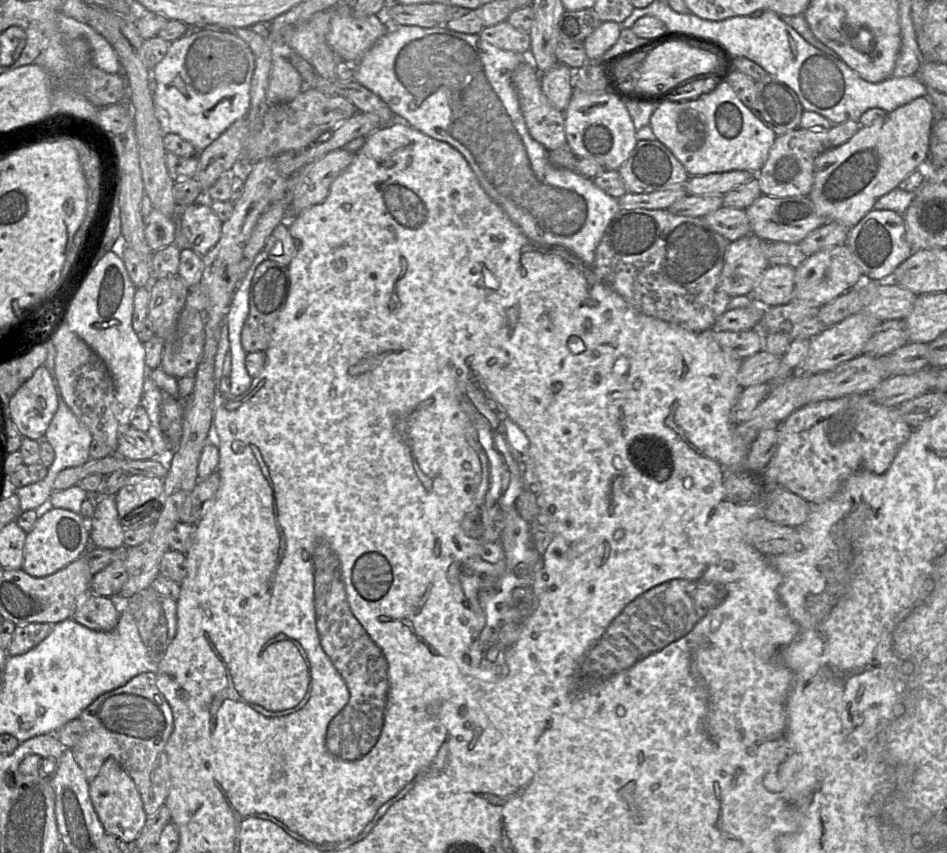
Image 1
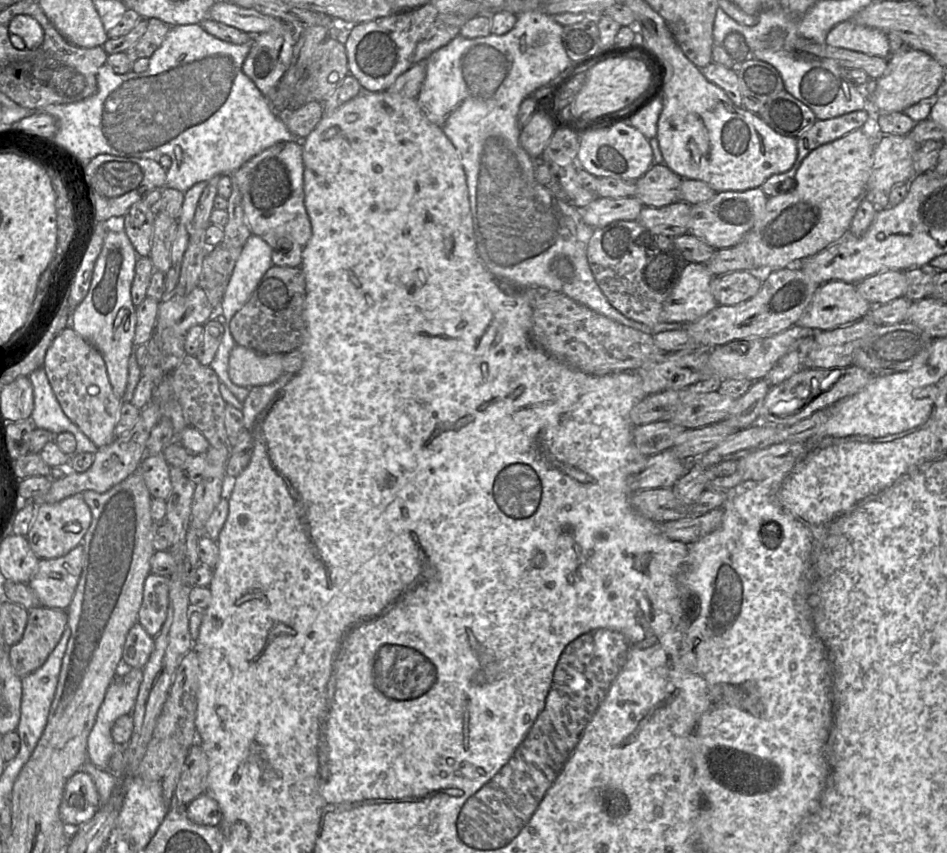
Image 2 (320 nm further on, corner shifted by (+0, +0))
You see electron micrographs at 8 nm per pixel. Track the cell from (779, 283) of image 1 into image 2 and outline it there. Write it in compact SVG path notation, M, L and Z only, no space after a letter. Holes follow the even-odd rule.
M733 271L716 276L710 290L718 305L736 305L753 298L762 286L762 281L751 271Z

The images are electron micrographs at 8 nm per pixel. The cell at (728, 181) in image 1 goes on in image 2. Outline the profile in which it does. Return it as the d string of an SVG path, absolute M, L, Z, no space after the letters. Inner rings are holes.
M655 164L637 179L635 197L645 207L664 207L680 201L681 183L682 178L665 164Z

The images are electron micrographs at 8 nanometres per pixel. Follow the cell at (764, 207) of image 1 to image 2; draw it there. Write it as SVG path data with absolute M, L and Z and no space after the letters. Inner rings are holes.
M760 187L741 192L719 192L706 202L692 205L689 234L716 250L734 247L763 217L767 201L768 197Z

